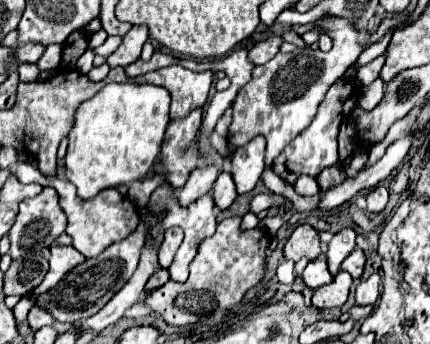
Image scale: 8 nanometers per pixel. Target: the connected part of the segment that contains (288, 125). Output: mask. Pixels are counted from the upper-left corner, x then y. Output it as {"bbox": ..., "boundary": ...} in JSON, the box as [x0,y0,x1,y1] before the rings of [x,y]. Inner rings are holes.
{"bbox":[226,16,406,166],"boundary":[[[406,16],[400,18],[386,18],[378,26],[378,32],[368,38],[366,44],[358,44],[358,30],[348,20],[320,20],[330,38],[332,38],[332,50],[296,50],[292,54],[278,52],[270,62],[256,66],[252,72],[252,80],[238,92],[234,104],[232,104],[232,124],[228,128],[226,142],[230,148],[240,148],[248,144],[256,136],[266,138],[266,166],[274,162],[274,158],[310,124],[318,112],[320,102],[324,100],[328,88],[334,84],[334,80],[342,78],[344,72],[350,68],[350,64],[358,58],[358,54],[374,44],[378,38],[382,38],[392,26],[406,20]]]}

